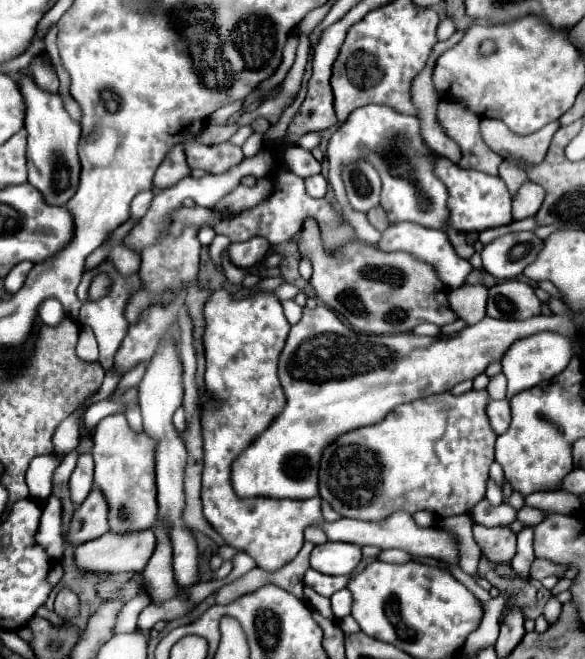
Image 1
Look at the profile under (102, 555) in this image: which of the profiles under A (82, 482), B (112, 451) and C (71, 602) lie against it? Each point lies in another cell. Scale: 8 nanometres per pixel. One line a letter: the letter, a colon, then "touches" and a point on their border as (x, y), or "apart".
A: apart
B: touches (131, 531)
C: apart

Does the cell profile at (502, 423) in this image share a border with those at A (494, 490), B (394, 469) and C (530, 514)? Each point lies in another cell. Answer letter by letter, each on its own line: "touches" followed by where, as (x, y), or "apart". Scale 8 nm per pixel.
A: apart
B: touches (488, 420)
C: apart

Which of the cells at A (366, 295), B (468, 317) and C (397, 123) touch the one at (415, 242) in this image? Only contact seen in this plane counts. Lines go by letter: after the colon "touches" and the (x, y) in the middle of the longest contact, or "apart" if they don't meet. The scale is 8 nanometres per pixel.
A: touches (421, 260)
B: touches (459, 286)
C: touches (436, 230)

